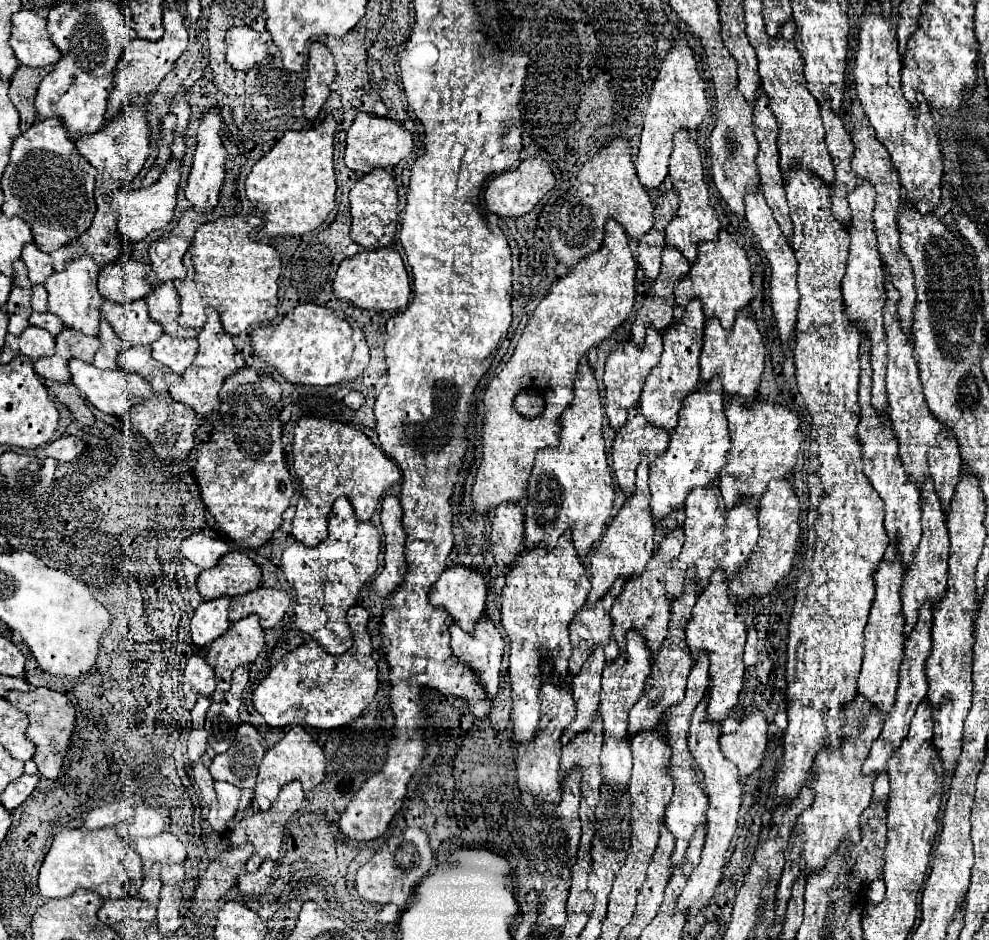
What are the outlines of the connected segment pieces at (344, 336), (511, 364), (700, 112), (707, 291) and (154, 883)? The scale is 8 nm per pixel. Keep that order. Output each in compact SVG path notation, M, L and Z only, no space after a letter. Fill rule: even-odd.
M312 302L296 306L290 316L284 316L280 320L280 324L258 326L252 332L252 350L256 354L260 354L272 368L278 368L280 374L288 382L310 384L310 386L330 386L330 384L354 380L364 372L364 368L368 366L368 358L370 358L368 344L364 340L362 330L358 328L358 324L354 324L354 328L352 328L342 312L336 312L332 308L324 308L324 306L318 306Z
M608 220L604 234L604 244L598 252L552 284L546 298L530 316L514 354L486 388L482 400L482 464L472 488L472 506L478 514L486 514L504 502L518 504L528 496L528 478L536 452L558 444L558 432L562 432L560 414L574 398L574 380L580 360L588 356L590 348L598 348L622 326L632 312L637 262L630 252L624 228L616 220ZM529 388L544 390L546 408L536 420L520 422L512 400L518 392Z
M676 44L670 50L670 56L662 62L662 68L658 68L658 76L654 76L654 88L650 88L650 104L646 104L646 124L642 124L642 138L638 140L638 150L632 150L634 156L636 156L638 178L640 178L640 184L644 188L654 190L654 188L662 186L664 178L668 176L668 160L670 160L670 154L672 154L674 134L682 128L698 130L702 120L706 118L706 114L708 114L708 100L706 100L706 92L704 92L704 82L698 74L698 68L696 68L694 52L688 44Z
M720 230L720 234L714 238L714 242L700 242L698 244L698 260L690 268L684 280L680 280L674 289L674 313L673 320L676 324L681 321L684 310L690 301L698 298L704 306L706 318L718 318L722 322L722 328L730 330L738 312L744 310L752 300L752 284L750 284L752 272L746 252L734 242L734 238Z
M154 868L146 870L146 874L144 874L144 884L142 884L142 888L140 888L140 898L142 898L142 900L148 900L150 906L156 906L156 904L158 904L160 888L162 888L160 872L154 870Z

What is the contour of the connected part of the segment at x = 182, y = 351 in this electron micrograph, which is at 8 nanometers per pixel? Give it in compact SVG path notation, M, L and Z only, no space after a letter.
M162 334L150 348L158 362L172 368L176 374L182 374L192 364L198 352L198 340L196 338L174 338L170 334Z

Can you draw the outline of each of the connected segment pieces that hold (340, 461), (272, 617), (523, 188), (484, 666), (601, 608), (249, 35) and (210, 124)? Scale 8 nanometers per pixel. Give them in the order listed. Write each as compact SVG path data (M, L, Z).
M302 416L294 428L294 478L298 482L298 500L292 534L306 546L318 546L328 536L328 514L332 504L350 506L358 520L368 522L380 498L400 484L398 466L378 450L370 438L348 426L314 416Z
M256 588L248 594L232 598L228 618L234 622L244 616L258 614L262 628L274 628L284 618L288 608L290 608L290 598L284 590Z
M542 158L522 160L518 168L506 170L500 176L490 180L490 184L484 192L486 208L502 218L518 218L518 216L532 212L532 208L548 194L548 174L552 174L552 170L546 160L542 160Z
M482 616L472 634L462 632L456 624L450 626L452 650L462 664L466 664L476 676L486 692L488 700L494 700L498 692L500 662L504 656L504 642L494 622Z
M618 578L606 596L594 608L582 606L576 618L570 624L570 642L572 642L572 656L570 656L570 674L578 676L582 664L592 654L594 648L604 648L606 660L614 662L618 658L618 646L612 636L612 618L610 608L614 600L620 596L626 582Z
M232 26L226 32L226 60L236 70L248 70L268 56L266 42L260 40L260 32L252 26Z
M210 106L204 112L204 118L202 118L198 132L196 132L198 144L196 144L196 154L194 154L194 164L192 164L192 170L188 176L188 184L186 184L186 198L190 200L194 210L198 210L198 212L210 212L216 208L218 192L224 182L224 166L228 160L228 152L222 144L220 128L222 128L222 110L218 106Z

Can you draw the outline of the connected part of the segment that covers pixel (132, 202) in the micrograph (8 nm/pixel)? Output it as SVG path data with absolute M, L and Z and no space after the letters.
M170 102L170 112L176 114L178 118L174 139L170 148L172 148L172 160L168 162L164 174L160 176L160 180L148 188L140 188L140 190L116 190L112 194L112 208L114 212L118 214L118 226L120 226L120 232L122 236L128 240L128 242L140 242L144 240L152 230L160 230L164 228L172 216L174 216L174 206L176 206L176 190L178 190L178 182L180 182L179 167L182 163L182 159L186 153L186 144L184 131L188 126L191 117L191 108L188 102Z

